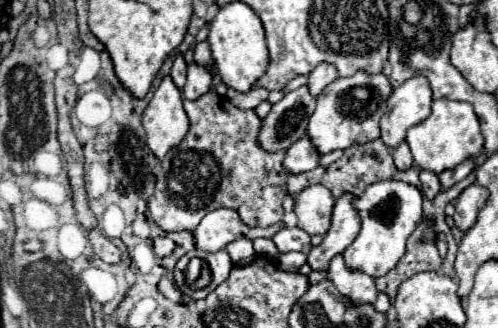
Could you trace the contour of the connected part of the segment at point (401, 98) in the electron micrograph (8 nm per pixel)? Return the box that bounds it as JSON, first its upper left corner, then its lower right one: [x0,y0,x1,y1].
[379,76,433,150]

